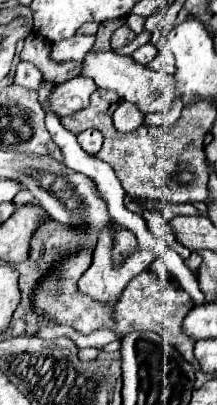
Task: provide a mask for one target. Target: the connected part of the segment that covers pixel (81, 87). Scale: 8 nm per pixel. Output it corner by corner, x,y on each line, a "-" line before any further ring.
86,76
70,78
70,80
62,82
60,86
56,86
54,96
50,96
50,108
54,108
54,112
60,116
74,114
74,112
86,108
90,96
96,90
98,90
98,86
94,84
94,80
90,80

